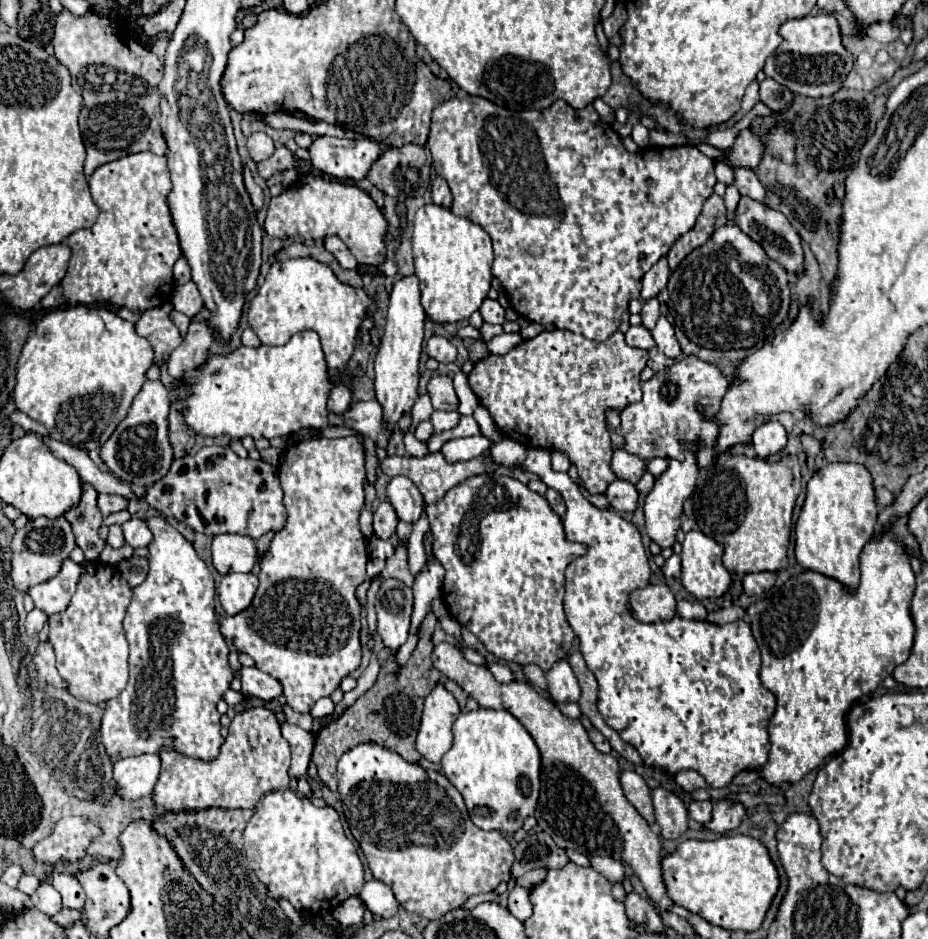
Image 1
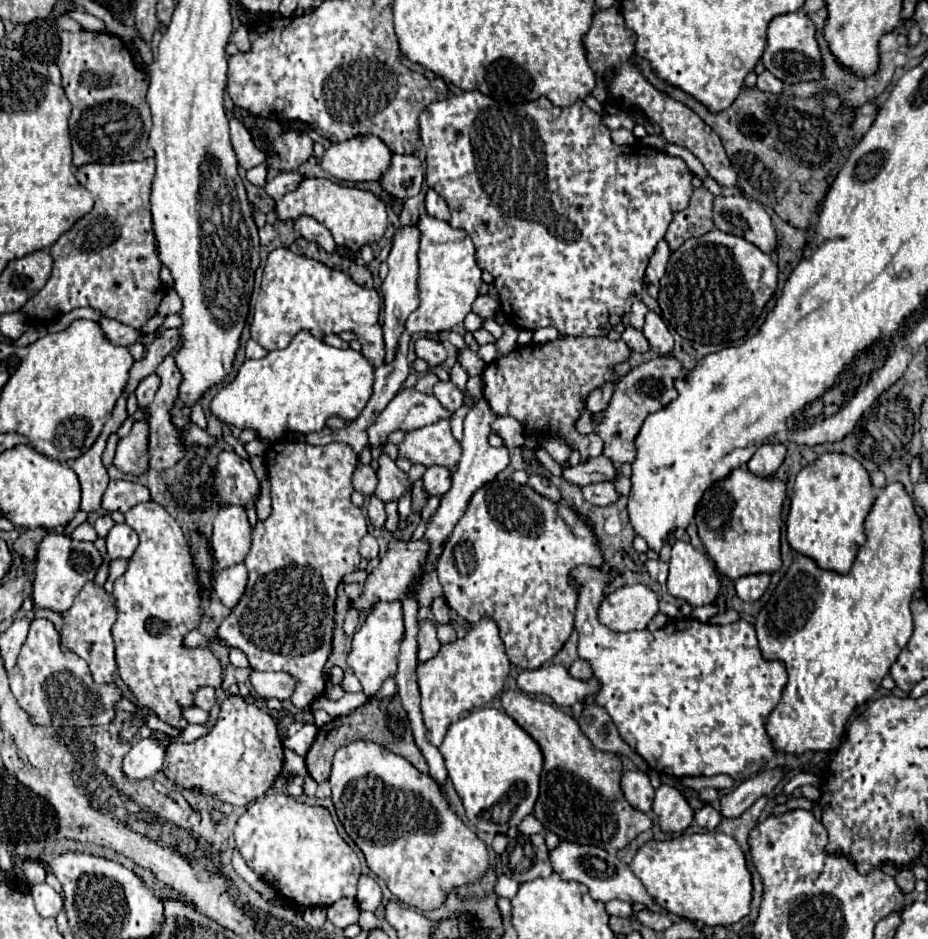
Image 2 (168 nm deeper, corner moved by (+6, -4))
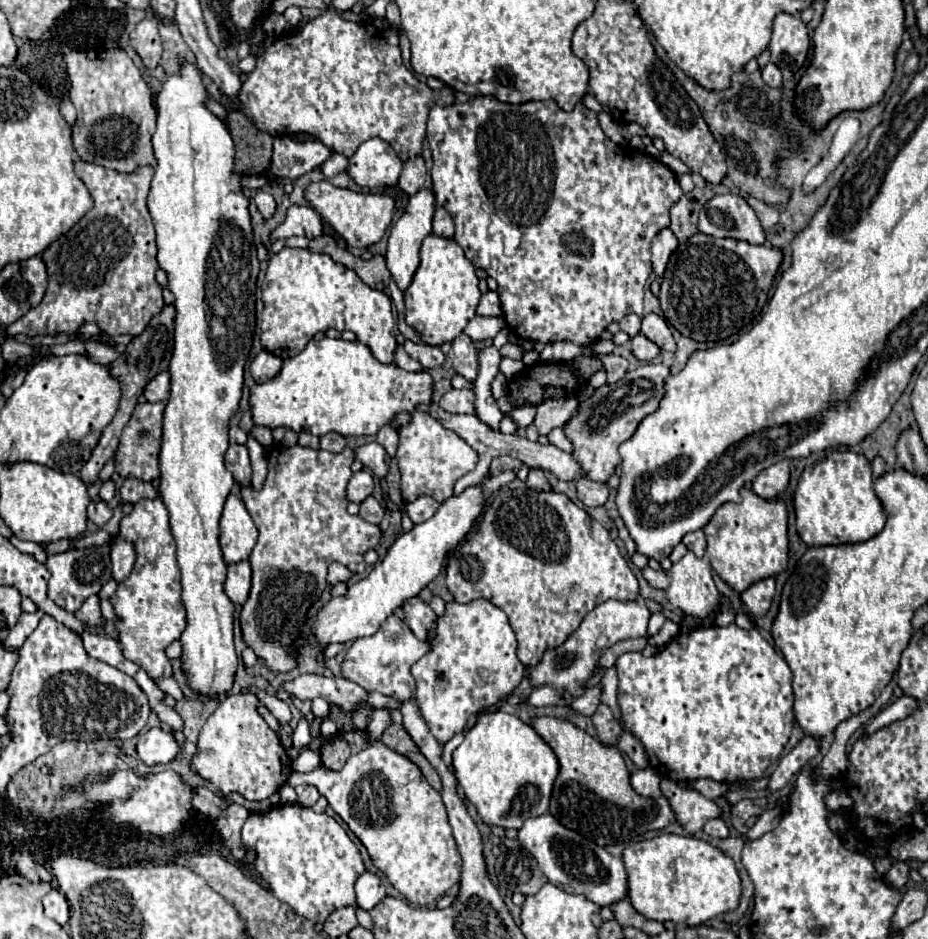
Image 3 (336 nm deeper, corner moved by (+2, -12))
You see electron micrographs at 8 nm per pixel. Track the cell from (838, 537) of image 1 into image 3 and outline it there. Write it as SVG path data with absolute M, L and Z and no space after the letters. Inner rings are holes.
M831 452L823 462L803 470L795 490L795 518L799 538L807 546L839 546L839 538L859 544L877 536L885 526L885 512L873 492L869 460L855 452Z

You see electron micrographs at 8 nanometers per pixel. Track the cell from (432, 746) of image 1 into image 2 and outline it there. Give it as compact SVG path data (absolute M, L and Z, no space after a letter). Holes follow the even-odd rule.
M489 616L481 618L475 624L469 624L465 638L441 644L437 656L419 662L417 682L421 690L421 712L427 728L427 740L433 746L441 746L449 724L457 722L463 710L475 710L489 704L501 692L509 670L511 664L499 636L499 628Z

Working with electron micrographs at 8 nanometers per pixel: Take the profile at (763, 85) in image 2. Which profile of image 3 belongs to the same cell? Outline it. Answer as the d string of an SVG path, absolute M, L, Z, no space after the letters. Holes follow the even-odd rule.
M769 62L769 64L761 70L761 74L763 74L763 80L765 80L767 86L771 86L771 88L781 88L781 86L783 86L781 70L779 70L773 62Z

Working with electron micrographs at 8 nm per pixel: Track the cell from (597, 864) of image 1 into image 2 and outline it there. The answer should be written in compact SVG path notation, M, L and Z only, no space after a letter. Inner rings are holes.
M561 840L557 844L557 848L549 850L549 862L553 864L553 872L557 872L563 880L577 880L581 884L585 884L589 888L589 894L593 896L593 900L599 902L609 902L609 900L625 900L625 902L641 902L645 904L649 910L667 914L661 906L657 906L653 902L653 898L645 892L641 880L637 880L637 876L633 876L631 868L619 860L615 854L609 854L603 848L597 846L581 846L581 844L573 844L567 840Z

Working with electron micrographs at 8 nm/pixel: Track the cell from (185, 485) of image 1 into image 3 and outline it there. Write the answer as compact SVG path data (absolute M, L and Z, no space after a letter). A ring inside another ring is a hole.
M229 444L229 450L225 452L225 468L233 474L239 486L243 488L249 486L251 484L251 462L247 454L247 446Z

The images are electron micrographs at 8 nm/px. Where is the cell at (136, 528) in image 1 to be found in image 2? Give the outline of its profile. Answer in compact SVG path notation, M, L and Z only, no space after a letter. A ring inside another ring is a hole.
M115 524L109 530L105 542L107 542L107 556L111 560L117 560L117 558L129 560L133 556L133 552L137 550L139 538L133 532L133 528L129 528L127 524Z

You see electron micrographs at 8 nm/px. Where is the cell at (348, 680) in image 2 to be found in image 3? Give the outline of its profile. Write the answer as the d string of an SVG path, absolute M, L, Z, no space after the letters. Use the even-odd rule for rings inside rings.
M367 692L367 704L369 704L369 708L383 708L383 706L399 708L399 706L401 706L395 698L383 696L383 694L379 694L379 692Z

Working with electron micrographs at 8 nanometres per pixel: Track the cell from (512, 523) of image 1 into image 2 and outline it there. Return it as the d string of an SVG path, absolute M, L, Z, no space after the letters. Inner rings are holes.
M493 480L473 494L463 518L457 522L455 530L451 532L451 538L447 540L447 544L443 548L443 554L441 554L439 564L437 564L437 574L439 574L439 582L443 586L443 596L445 596L447 604L451 608L455 608L461 618L465 618L467 622L477 622L483 616L491 616L501 630L501 638L505 642L509 662L513 666L523 668L523 670L535 670L543 662L551 660L563 648L563 644L567 642L567 638L573 632L573 616L575 616L575 604L577 604L577 584L571 580L571 570L575 566L581 566L581 564L587 564L591 568L601 568L603 566L603 550L599 546L599 538L595 536L593 528L571 506L567 506L563 502L553 502L553 500L537 494L533 488L515 484L513 480Z

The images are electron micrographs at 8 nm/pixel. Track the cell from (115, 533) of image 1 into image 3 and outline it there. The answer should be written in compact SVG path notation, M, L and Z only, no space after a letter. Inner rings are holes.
M97 502L97 504L89 504L89 508L87 508L87 516L89 516L89 520L93 520L99 528L103 528L109 520L111 520L111 516L113 516L113 512L109 510L109 506L105 504L105 502Z

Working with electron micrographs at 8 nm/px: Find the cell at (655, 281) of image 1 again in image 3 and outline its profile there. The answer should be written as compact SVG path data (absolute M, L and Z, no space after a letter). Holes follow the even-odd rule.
M665 228L665 232L659 232L653 238L653 244L651 244L653 258L651 258L651 262L653 262L653 272L657 276L663 276L667 262L669 262L669 256L673 254L675 248L677 248L677 238L673 236L673 232L669 232L669 228Z

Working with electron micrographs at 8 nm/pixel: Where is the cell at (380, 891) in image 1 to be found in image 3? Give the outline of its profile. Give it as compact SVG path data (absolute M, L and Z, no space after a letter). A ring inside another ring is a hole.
M365 872L359 876L357 884L355 884L355 892L357 892L357 906L363 910L373 910L387 894L385 894L385 886L379 880L377 874Z

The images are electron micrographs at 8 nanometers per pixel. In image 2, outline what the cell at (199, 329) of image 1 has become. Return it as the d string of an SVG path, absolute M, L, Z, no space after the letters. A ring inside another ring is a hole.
M169 354L169 356L161 362L156 370L156 374L159 374L159 378L161 378L161 386L159 386L159 390L157 390L157 394L155 394L155 400L147 406L147 414L145 414L145 410L137 408L137 412L133 414L133 420L147 420L147 424L149 424L149 466L155 468L155 470L165 470L165 468L177 464L177 462L187 454L189 446L193 446L193 444L213 446L215 442L213 442L213 438L211 438L205 430L201 430L199 426L193 426L193 424L191 424L185 432L181 432L181 430L177 430L177 428L173 426L173 422L171 422L171 412L169 412L169 410L173 408L173 404L175 404L175 400L177 400L177 390L179 390L179 382L181 382L181 374L179 374L179 370L177 370L177 366L175 366L173 354Z

